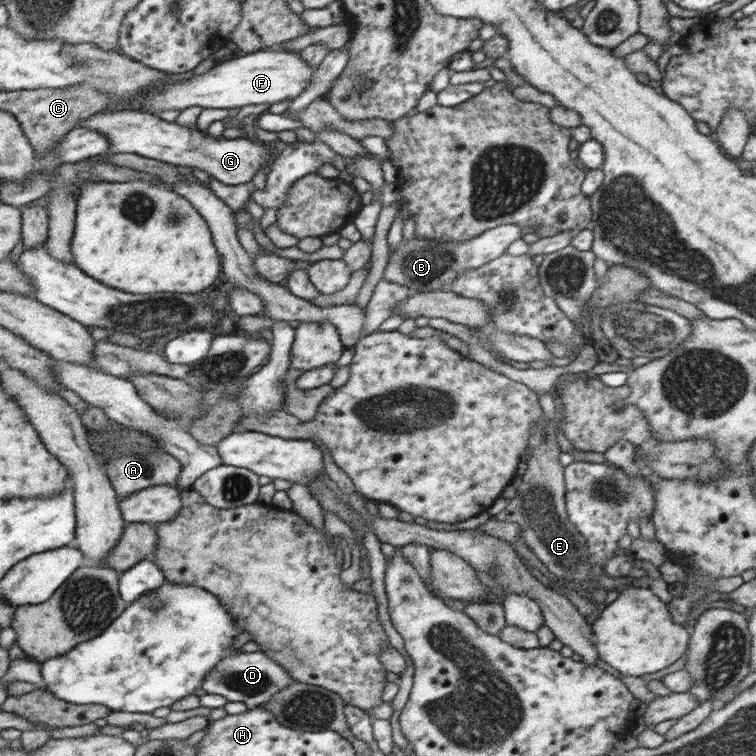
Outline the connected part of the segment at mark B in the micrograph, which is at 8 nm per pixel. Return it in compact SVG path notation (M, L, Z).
M499 225L490 228L471 240L449 241L431 240L416 236L400 240L397 249L389 251L388 261L382 278L409 288L411 293L417 291L436 291L441 284L451 284L460 272L483 266L494 258L502 256L511 242L522 236L519 225Z

